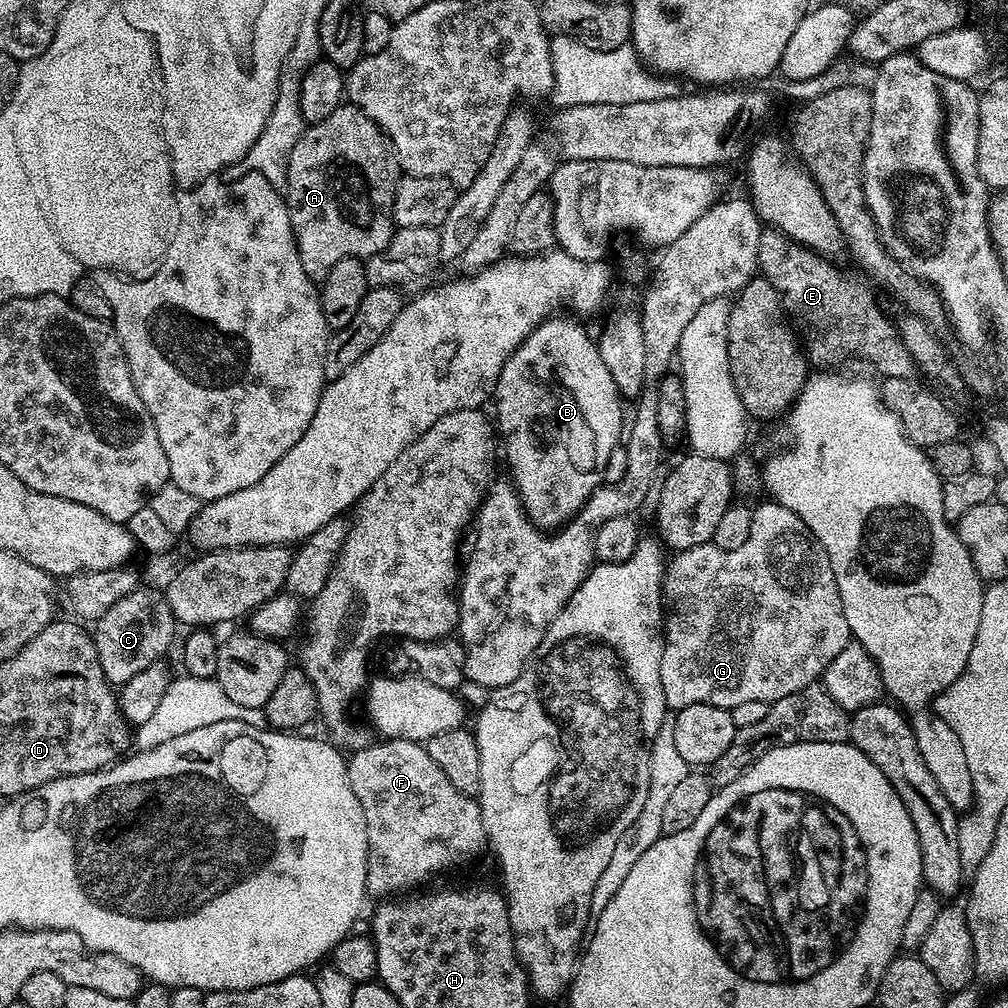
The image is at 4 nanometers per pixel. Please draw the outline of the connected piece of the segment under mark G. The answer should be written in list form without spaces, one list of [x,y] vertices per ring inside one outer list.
[[[775,502],[755,505],[752,508],[750,522],[750,538],[738,546],[738,550],[722,550],[711,542],[702,546],[687,548],[667,561],[664,570],[663,603],[666,605],[667,615],[664,617],[664,649],[662,650],[662,694],[664,704],[679,710],[695,704],[713,704],[719,708],[732,708],[742,702],[764,702],[773,704],[778,698],[786,698],[786,694],[794,694],[803,688],[811,688],[823,677],[825,668],[842,654],[842,650],[850,643],[850,633],[846,626],[845,615],[842,614],[842,600],[838,594],[838,584],[834,582],[834,572],[830,570],[830,562],[819,544],[812,539],[808,527],[802,520],[784,506]]]

